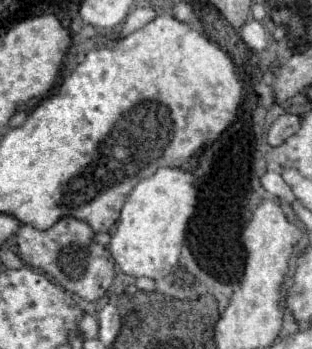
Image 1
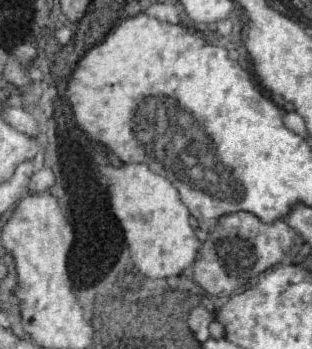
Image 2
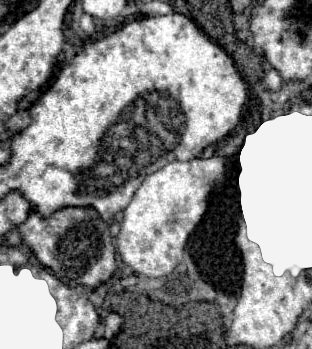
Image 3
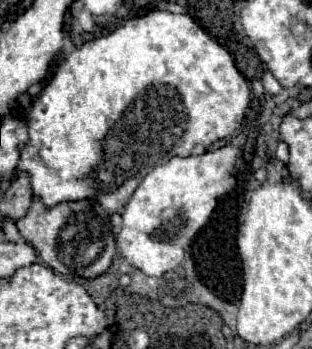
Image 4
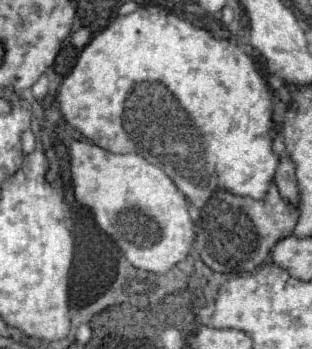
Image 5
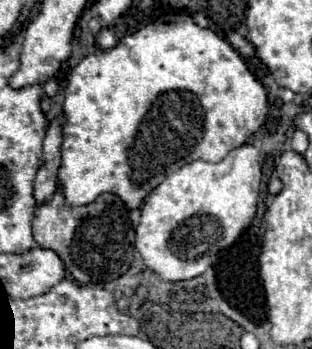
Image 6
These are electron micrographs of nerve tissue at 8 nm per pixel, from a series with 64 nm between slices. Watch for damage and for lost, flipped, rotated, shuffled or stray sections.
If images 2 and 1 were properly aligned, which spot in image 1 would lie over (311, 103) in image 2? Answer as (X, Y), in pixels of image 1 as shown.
(0, 103)

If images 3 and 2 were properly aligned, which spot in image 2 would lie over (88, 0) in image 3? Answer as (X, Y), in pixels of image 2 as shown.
(223, 0)

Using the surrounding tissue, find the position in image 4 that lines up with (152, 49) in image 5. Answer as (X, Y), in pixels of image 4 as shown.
(159, 49)

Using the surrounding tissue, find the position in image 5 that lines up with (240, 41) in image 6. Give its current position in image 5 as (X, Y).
(82, 33)

